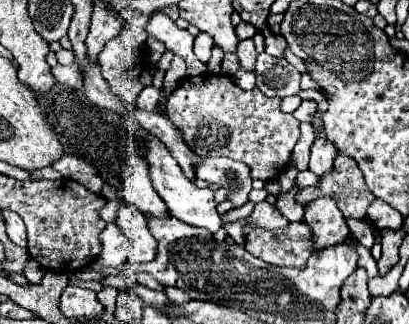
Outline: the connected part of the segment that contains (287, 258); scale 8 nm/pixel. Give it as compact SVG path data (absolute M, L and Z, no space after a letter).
M289 222L285 228L255 228L245 236L245 248L273 266L305 268L313 248L305 222Z

